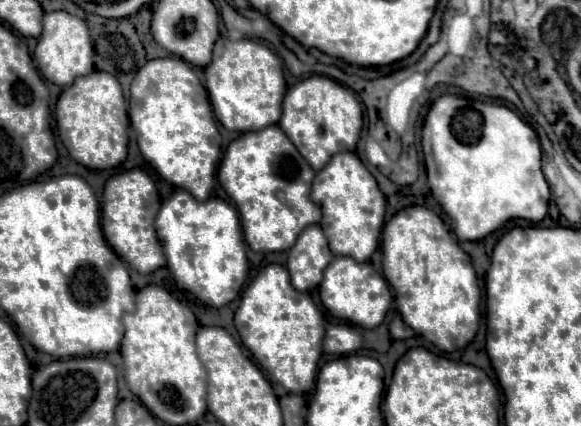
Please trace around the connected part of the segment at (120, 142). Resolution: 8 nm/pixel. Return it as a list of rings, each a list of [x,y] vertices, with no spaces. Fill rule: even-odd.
[[[91,72],[89,76],[81,76],[81,80],[75,80],[69,88],[63,90],[63,94],[57,100],[55,106],[55,118],[57,118],[57,128],[59,128],[59,136],[69,152],[69,156],[83,164],[89,170],[109,170],[119,166],[125,158],[127,158],[127,126],[129,126],[129,118],[127,118],[127,106],[125,106],[125,98],[121,92],[121,86],[117,82],[117,78],[109,72]]]

